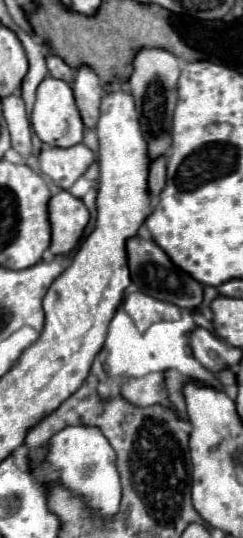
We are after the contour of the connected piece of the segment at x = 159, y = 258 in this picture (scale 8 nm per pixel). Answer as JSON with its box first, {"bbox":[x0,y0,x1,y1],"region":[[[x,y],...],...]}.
{"bbox":[127,237,203,311],"region":[[[131,237],[127,239],[127,261],[129,261],[129,271],[131,271],[131,281],[147,295],[173,303],[185,311],[193,311],[201,305],[203,301],[203,285],[197,283],[191,275],[181,271],[171,263],[171,259],[165,255],[165,251],[155,245],[151,239],[141,239],[141,237]]]}

